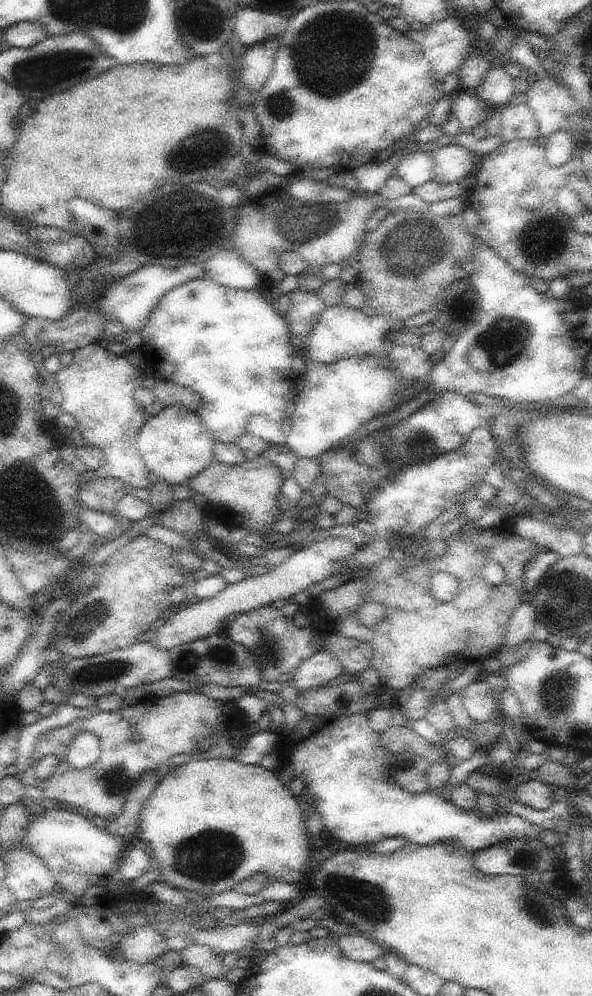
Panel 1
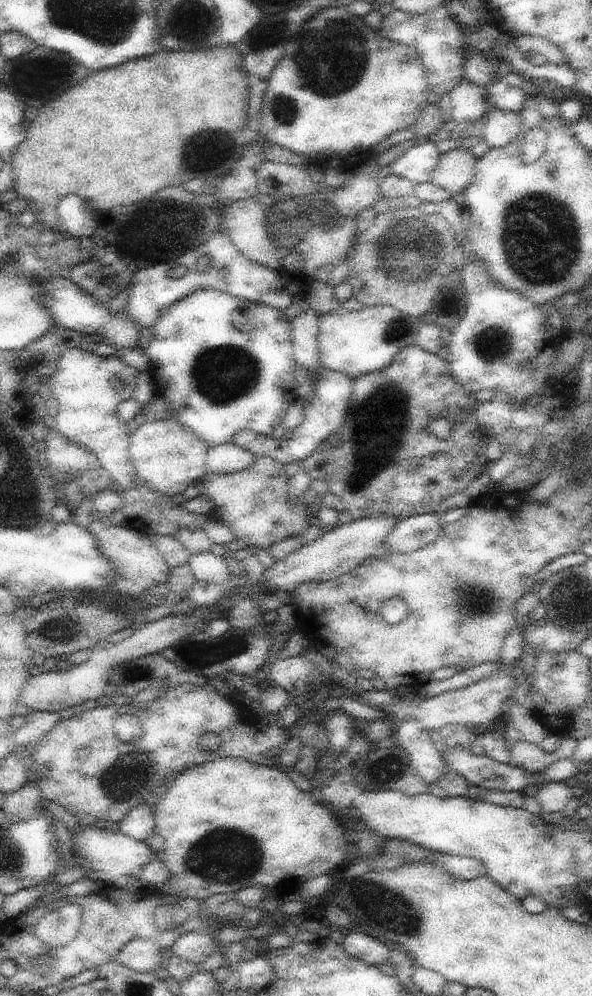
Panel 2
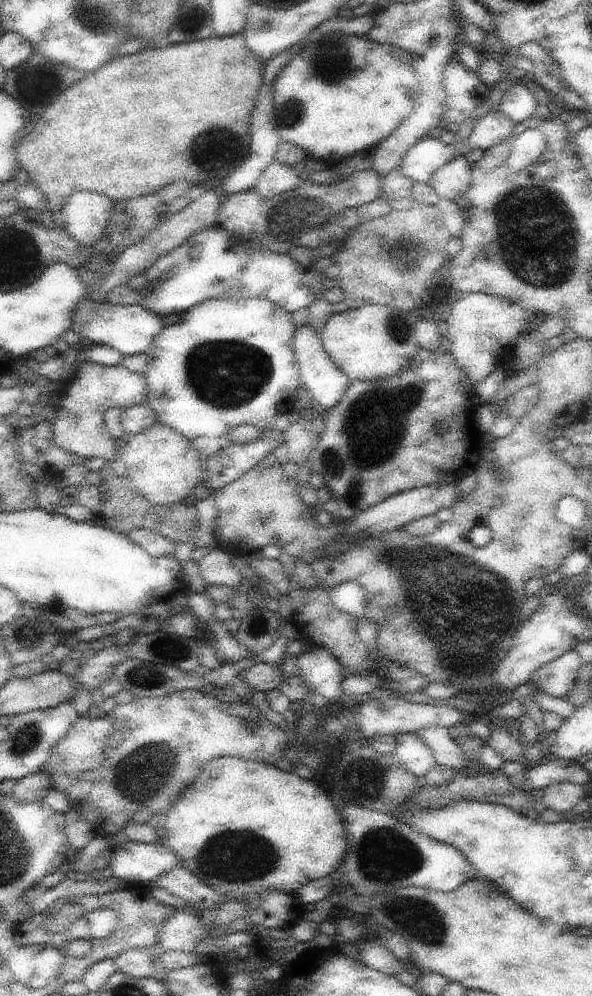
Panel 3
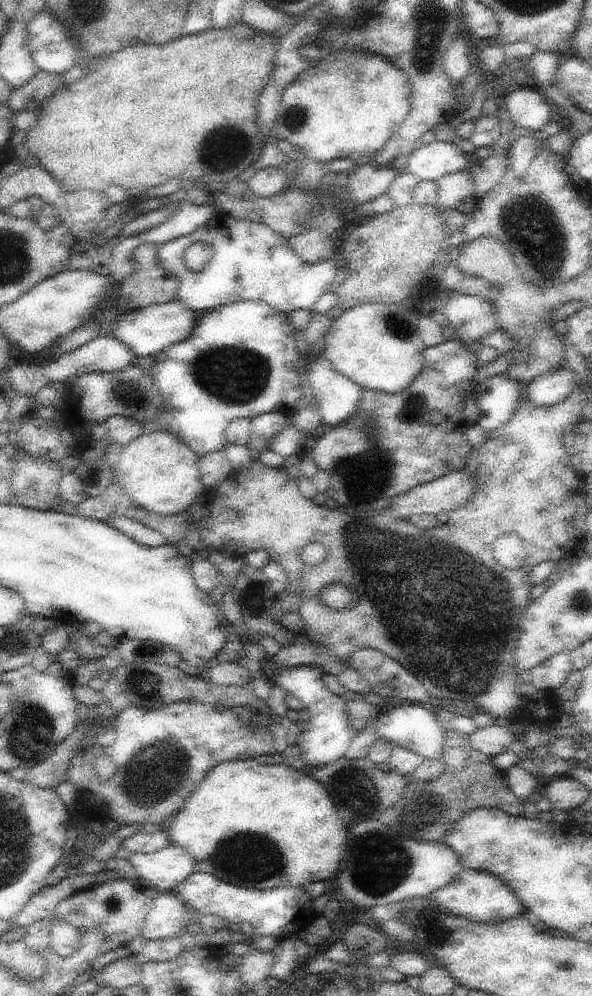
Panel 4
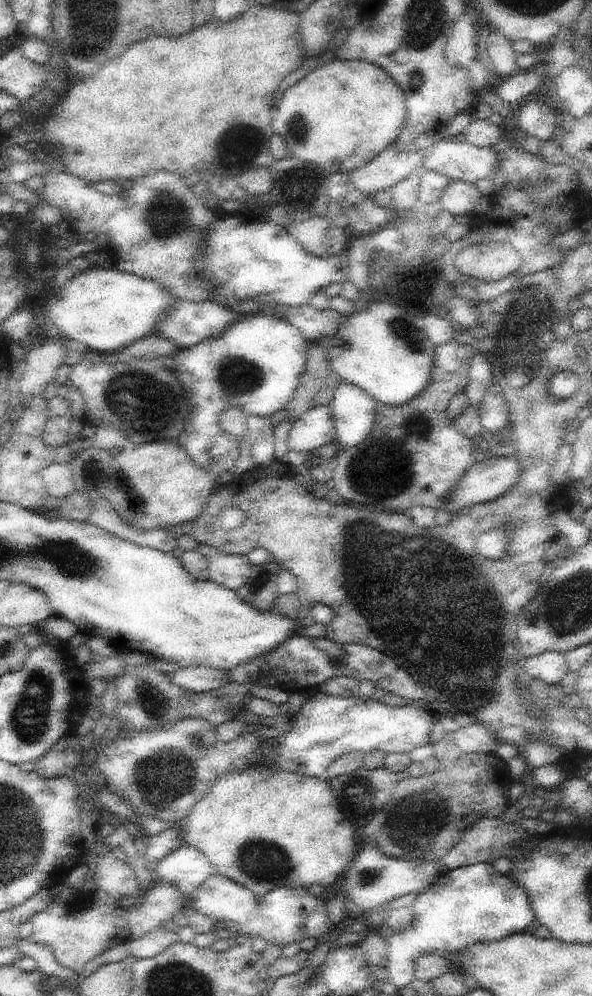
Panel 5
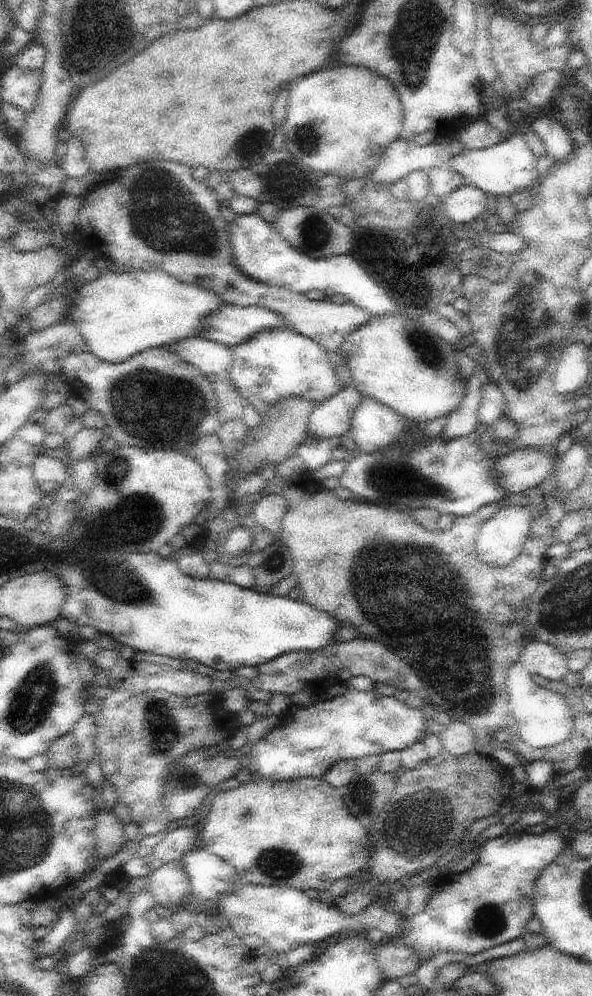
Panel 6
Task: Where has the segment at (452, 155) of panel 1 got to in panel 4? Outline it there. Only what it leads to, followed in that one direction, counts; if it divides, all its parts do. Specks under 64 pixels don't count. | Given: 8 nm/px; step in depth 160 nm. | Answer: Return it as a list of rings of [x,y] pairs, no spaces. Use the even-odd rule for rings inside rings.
[[[472,169],[447,174],[436,181],[438,204],[456,209],[460,202],[474,196],[474,174]]]

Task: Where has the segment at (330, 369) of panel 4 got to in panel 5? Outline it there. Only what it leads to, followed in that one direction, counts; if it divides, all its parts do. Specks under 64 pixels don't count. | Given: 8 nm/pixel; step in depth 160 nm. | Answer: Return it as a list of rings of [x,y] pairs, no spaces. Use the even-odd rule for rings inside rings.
[[[340,382],[329,406],[332,406],[336,440],[343,446],[352,448],[362,444],[374,430],[378,402],[358,386]]]

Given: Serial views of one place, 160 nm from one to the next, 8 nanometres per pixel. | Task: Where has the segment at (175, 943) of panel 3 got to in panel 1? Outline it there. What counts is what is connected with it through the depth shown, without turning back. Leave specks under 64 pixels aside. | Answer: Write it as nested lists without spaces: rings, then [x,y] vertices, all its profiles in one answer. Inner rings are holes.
[[[190,945],[181,950],[181,956],[184,964],[188,964],[191,968],[198,968],[204,977],[224,979],[230,971],[224,965],[222,955],[208,945]]]

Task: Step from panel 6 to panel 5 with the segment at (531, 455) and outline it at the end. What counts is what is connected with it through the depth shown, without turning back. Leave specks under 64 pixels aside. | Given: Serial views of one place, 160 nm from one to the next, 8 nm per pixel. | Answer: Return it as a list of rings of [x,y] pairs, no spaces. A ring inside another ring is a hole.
[[[492,456],[486,461],[476,461],[454,494],[450,494],[448,512],[458,512],[500,498],[518,484],[522,472],[522,462],[516,462],[513,457]]]

